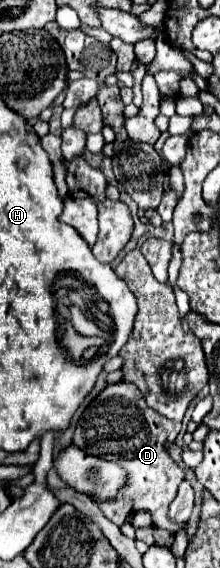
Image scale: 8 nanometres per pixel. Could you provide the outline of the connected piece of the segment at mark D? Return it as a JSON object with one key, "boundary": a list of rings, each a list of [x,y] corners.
{"boundary":[[[116,382],[108,384],[82,412],[72,444],[84,450],[86,454],[116,462],[126,470],[126,484],[118,494],[110,500],[94,500],[98,508],[110,518],[114,524],[122,526],[124,518],[138,510],[148,510],[152,514],[154,526],[166,528],[172,534],[186,526],[176,524],[166,518],[170,502],[176,498],[178,486],[184,478],[184,470],[172,460],[168,452],[168,444],[172,444],[180,432],[180,422],[162,418],[156,410],[146,406],[142,392],[130,382]]]}

